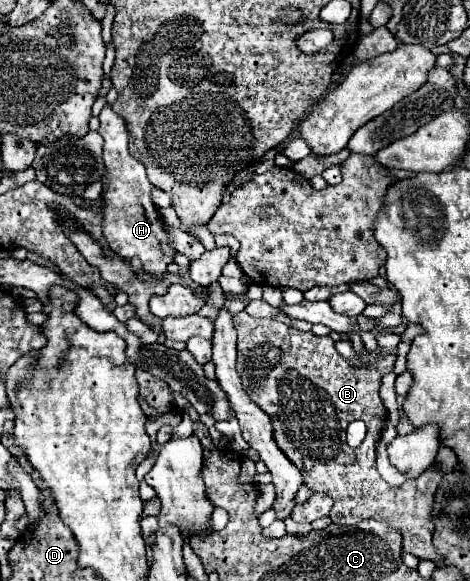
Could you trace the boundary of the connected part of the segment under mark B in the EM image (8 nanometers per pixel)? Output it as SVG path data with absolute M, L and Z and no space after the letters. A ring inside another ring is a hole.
M239 311L233 317L233 321L237 329L237 351L239 351L237 373L243 381L243 387L247 389L249 397L271 417L275 443L289 457L289 461L293 461L301 469L303 483L311 491L323 491L333 497L335 503L329 513L331 521L337 525L355 525L369 517L389 519L403 535L403 551L439 565L443 557L431 543L433 493L443 477L439 463L427 467L419 477L407 479L401 487L391 487L389 483L385 483L375 465L375 445L381 437L381 431L385 429L387 419L385 417L387 411L379 397L379 387L381 377L393 369L395 355L381 351L371 353L371 361L365 361L371 363L371 369L355 369L337 353L335 341L331 337L317 337L311 331L303 333L277 319L259 319L247 315L245 311ZM355 419L363 419L367 423L367 437L359 447L353 449L347 445L347 439L343 441L343 435L347 431L347 425Z

